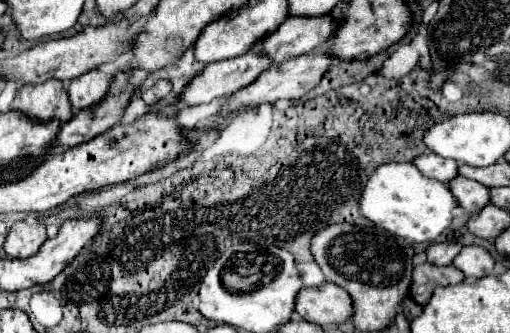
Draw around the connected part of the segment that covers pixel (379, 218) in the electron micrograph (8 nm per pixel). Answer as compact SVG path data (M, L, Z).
M412 162L378 166L360 196L360 212L364 218L410 242L434 242L450 226L456 206L458 202L448 184L426 178Z

